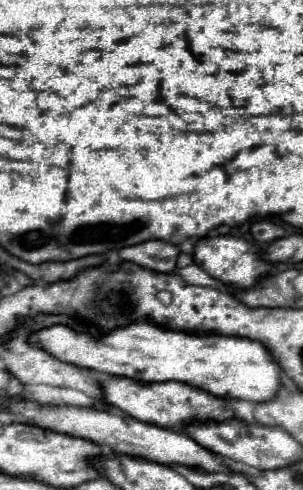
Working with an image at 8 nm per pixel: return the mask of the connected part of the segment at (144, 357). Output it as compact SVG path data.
M142 321L114 329L100 339L76 333L66 325L54 325L36 331L36 335L32 335L32 343L40 343L40 347L60 361L76 363L92 371L104 371L146 383L180 381L226 399L266 403L272 401L282 387L282 367L266 345L242 337L190 335L182 331L166 331Z

